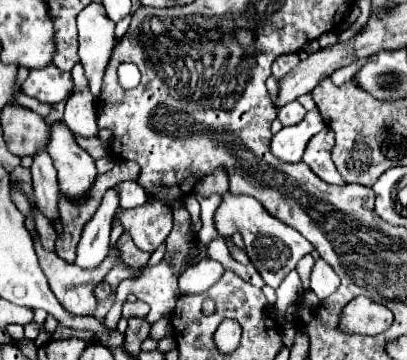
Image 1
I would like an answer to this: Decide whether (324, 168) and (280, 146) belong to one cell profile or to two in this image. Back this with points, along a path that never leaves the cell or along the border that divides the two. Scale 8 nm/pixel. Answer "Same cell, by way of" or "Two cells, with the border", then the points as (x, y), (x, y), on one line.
Two cells, with the border (303, 160), (308, 141), (322, 131), (323, 126), (325, 126)

